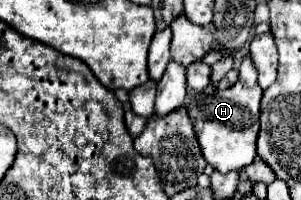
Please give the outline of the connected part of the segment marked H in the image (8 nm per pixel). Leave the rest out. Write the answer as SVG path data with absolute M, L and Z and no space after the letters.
M244 57L240 63L240 79L234 87L226 91L204 91L196 93L194 99L186 105L192 125L196 129L198 145L202 145L202 155L208 165L220 173L240 171L248 167L256 157L256 139L258 139L258 115L262 89L256 81L256 67L250 57Z

